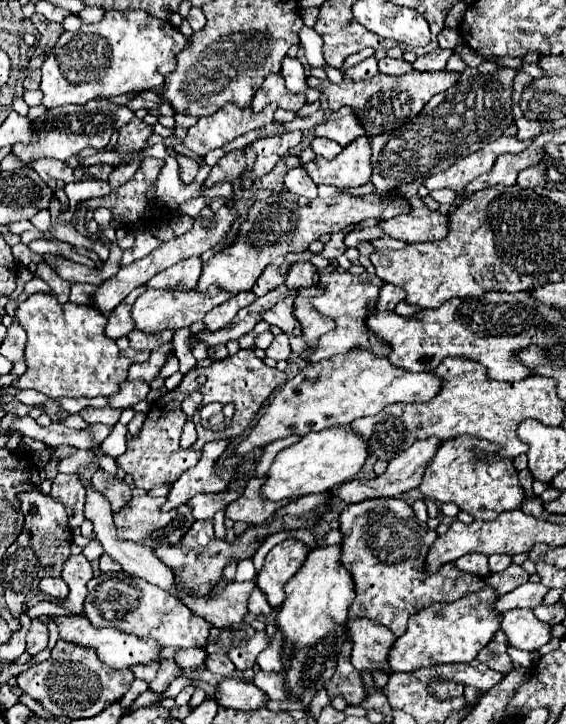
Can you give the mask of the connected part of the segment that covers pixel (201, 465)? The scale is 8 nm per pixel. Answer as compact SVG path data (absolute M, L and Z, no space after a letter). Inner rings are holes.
M212 441L202 449L202 459L188 471L176 479L172 485L166 503L162 505L162 511L170 511L192 499L200 493L222 493L232 477L232 471L214 471L214 461L224 453L228 441Z

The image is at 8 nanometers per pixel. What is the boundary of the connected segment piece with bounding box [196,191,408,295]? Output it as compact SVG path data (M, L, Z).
M290 191L268 197L266 201L256 201L248 217L240 223L240 233L232 245L218 251L206 265L196 285L198 291L208 291L210 285L216 285L230 295L238 295L240 291L250 291L256 279L262 275L266 265L270 265L276 257L284 257L288 253L302 253L308 245L324 233L336 233L352 223L360 223L364 219L392 219L400 213L408 213L406 201L388 201L388 203L370 203L362 197L354 195L334 195L330 199L306 199L294 195Z

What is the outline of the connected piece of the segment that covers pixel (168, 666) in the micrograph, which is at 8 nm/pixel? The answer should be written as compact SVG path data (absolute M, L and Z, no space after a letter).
M162 659L162 665L160 665L160 669L158 669L158 675L156 675L156 679L150 683L150 689L156 691L156 693L162 693L162 691L166 691L166 687L168 687L174 679L178 679L180 675L182 675L182 669L178 667L178 663L176 663L174 659Z

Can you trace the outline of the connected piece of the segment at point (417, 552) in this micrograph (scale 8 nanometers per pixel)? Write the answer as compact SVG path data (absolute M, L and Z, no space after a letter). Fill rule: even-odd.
M368 499L346 505L338 521L342 533L340 563L352 575L356 591L348 617L368 617L386 625L396 637L400 637L406 631L406 621L424 607L442 601L454 603L460 595L484 589L482 577L458 571L454 565L452 571L424 575L422 567L426 553L438 533L420 523L412 507L402 499Z

